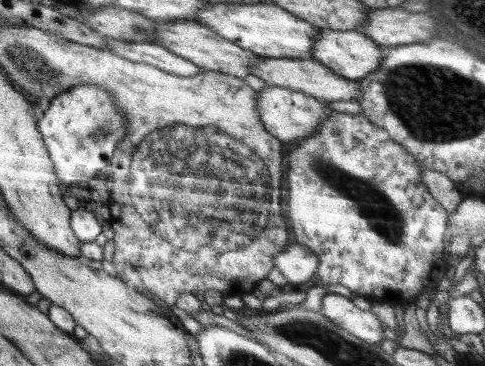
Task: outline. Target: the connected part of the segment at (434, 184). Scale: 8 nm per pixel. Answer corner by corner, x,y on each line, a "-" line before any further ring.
420,167
422,182
428,187
430,194
447,209
448,214
454,212
465,197
460,189
445,174

